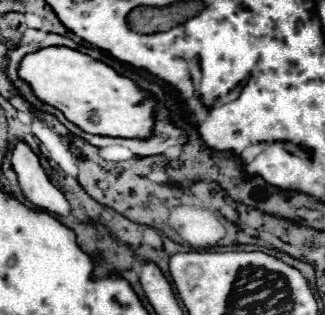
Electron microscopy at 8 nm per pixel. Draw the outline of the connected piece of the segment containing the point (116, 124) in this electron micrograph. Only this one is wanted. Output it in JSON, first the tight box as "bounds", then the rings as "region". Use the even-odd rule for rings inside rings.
{"bounds":[18,46,156,138],"region":[[[62,46],[42,48],[22,60],[18,74],[42,102],[62,110],[84,132],[118,138],[150,138],[154,134],[156,100],[134,80],[88,54]],[[90,116],[96,116],[98,124],[92,124]]]}

